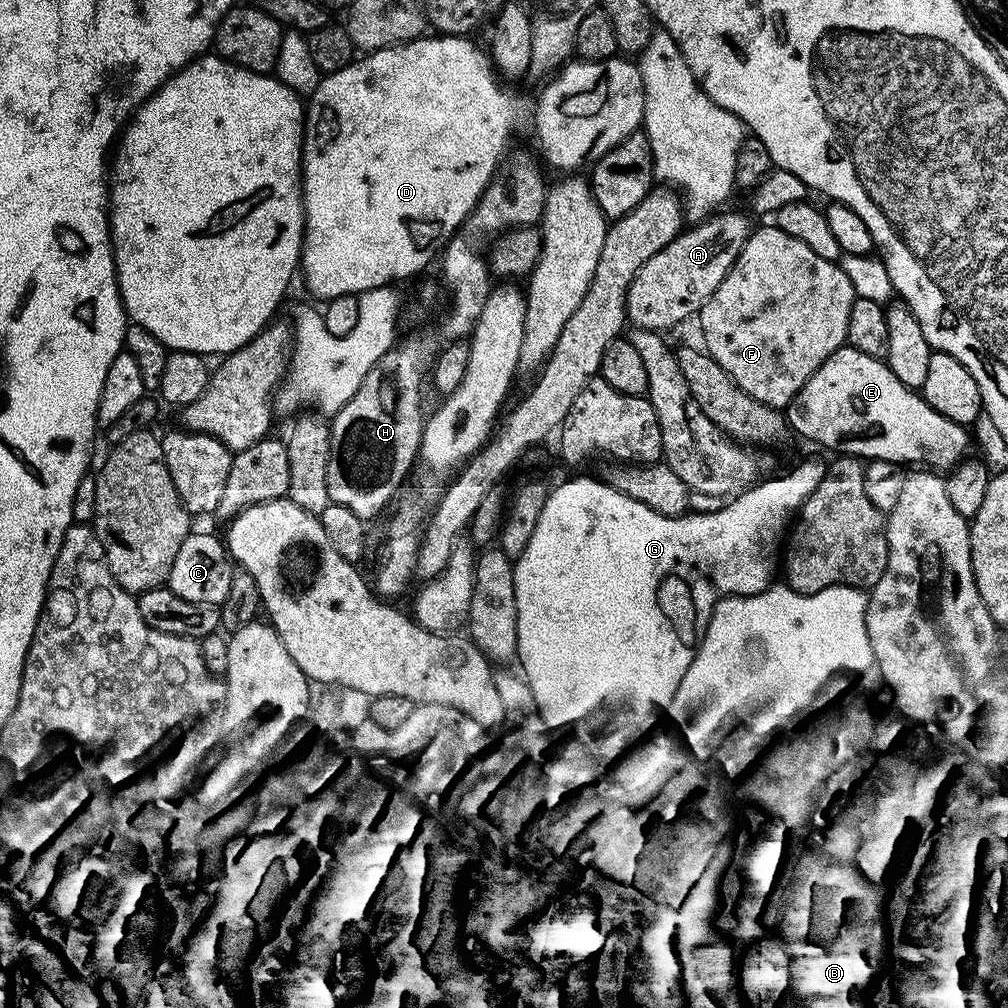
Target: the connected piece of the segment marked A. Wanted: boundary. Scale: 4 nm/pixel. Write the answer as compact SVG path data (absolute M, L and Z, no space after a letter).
M717 211L707 220L685 227L680 235L674 237L665 248L658 250L658 254L654 254L650 262L643 264L638 274L634 274L624 298L624 315L632 328L641 328L647 332L667 333L667 328L672 328L675 324L690 319L691 316L693 319L699 313L700 307L708 301L710 294L718 290L718 286L726 278L726 274L735 264L736 259L740 257L742 246L754 231L753 225L748 225L748 220L742 213L726 211Z

